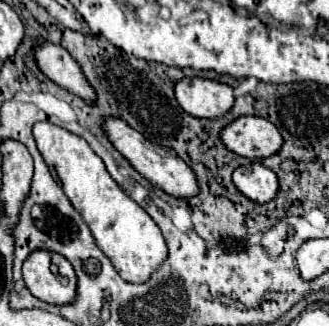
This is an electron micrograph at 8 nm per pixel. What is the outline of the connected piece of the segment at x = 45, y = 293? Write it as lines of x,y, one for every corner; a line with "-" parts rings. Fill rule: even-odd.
35,249
23,263
23,281
25,287
35,295
37,299
45,303
65,305
71,303
75,297
75,271
71,263
53,251
47,249
-
51,265
59,267
59,275
51,273

